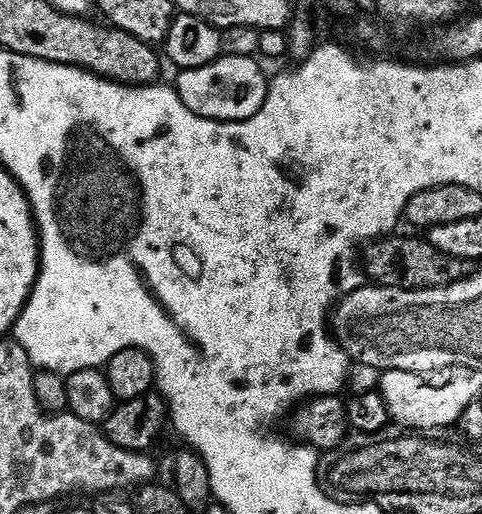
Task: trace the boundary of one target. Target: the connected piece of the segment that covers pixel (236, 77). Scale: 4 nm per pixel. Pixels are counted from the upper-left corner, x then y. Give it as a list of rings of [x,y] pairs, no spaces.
[[[221,56],[216,62],[211,62],[201,68],[179,70],[177,89],[185,108],[189,108],[197,116],[212,118],[215,122],[244,122],[255,115],[265,104],[267,99],[268,75],[259,74],[258,61],[245,60],[241,56],[228,58]]]

